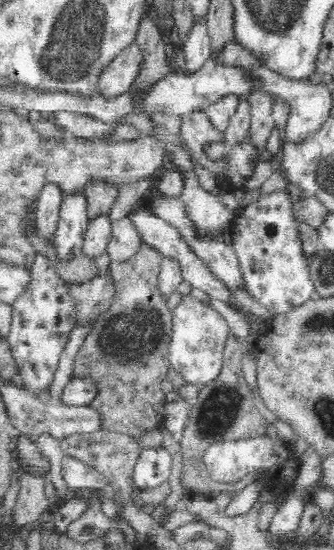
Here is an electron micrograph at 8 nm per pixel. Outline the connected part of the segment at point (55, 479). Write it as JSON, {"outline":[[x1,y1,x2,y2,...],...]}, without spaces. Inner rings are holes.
{"outline":[[46,431,33,437,33,440,41,451,42,457,48,459,50,467,48,475,56,487,55,494,60,497,68,497,67,486,65,485,65,481,63,481,63,476,61,475,61,461,63,461,65,454,61,448,60,441]]}

